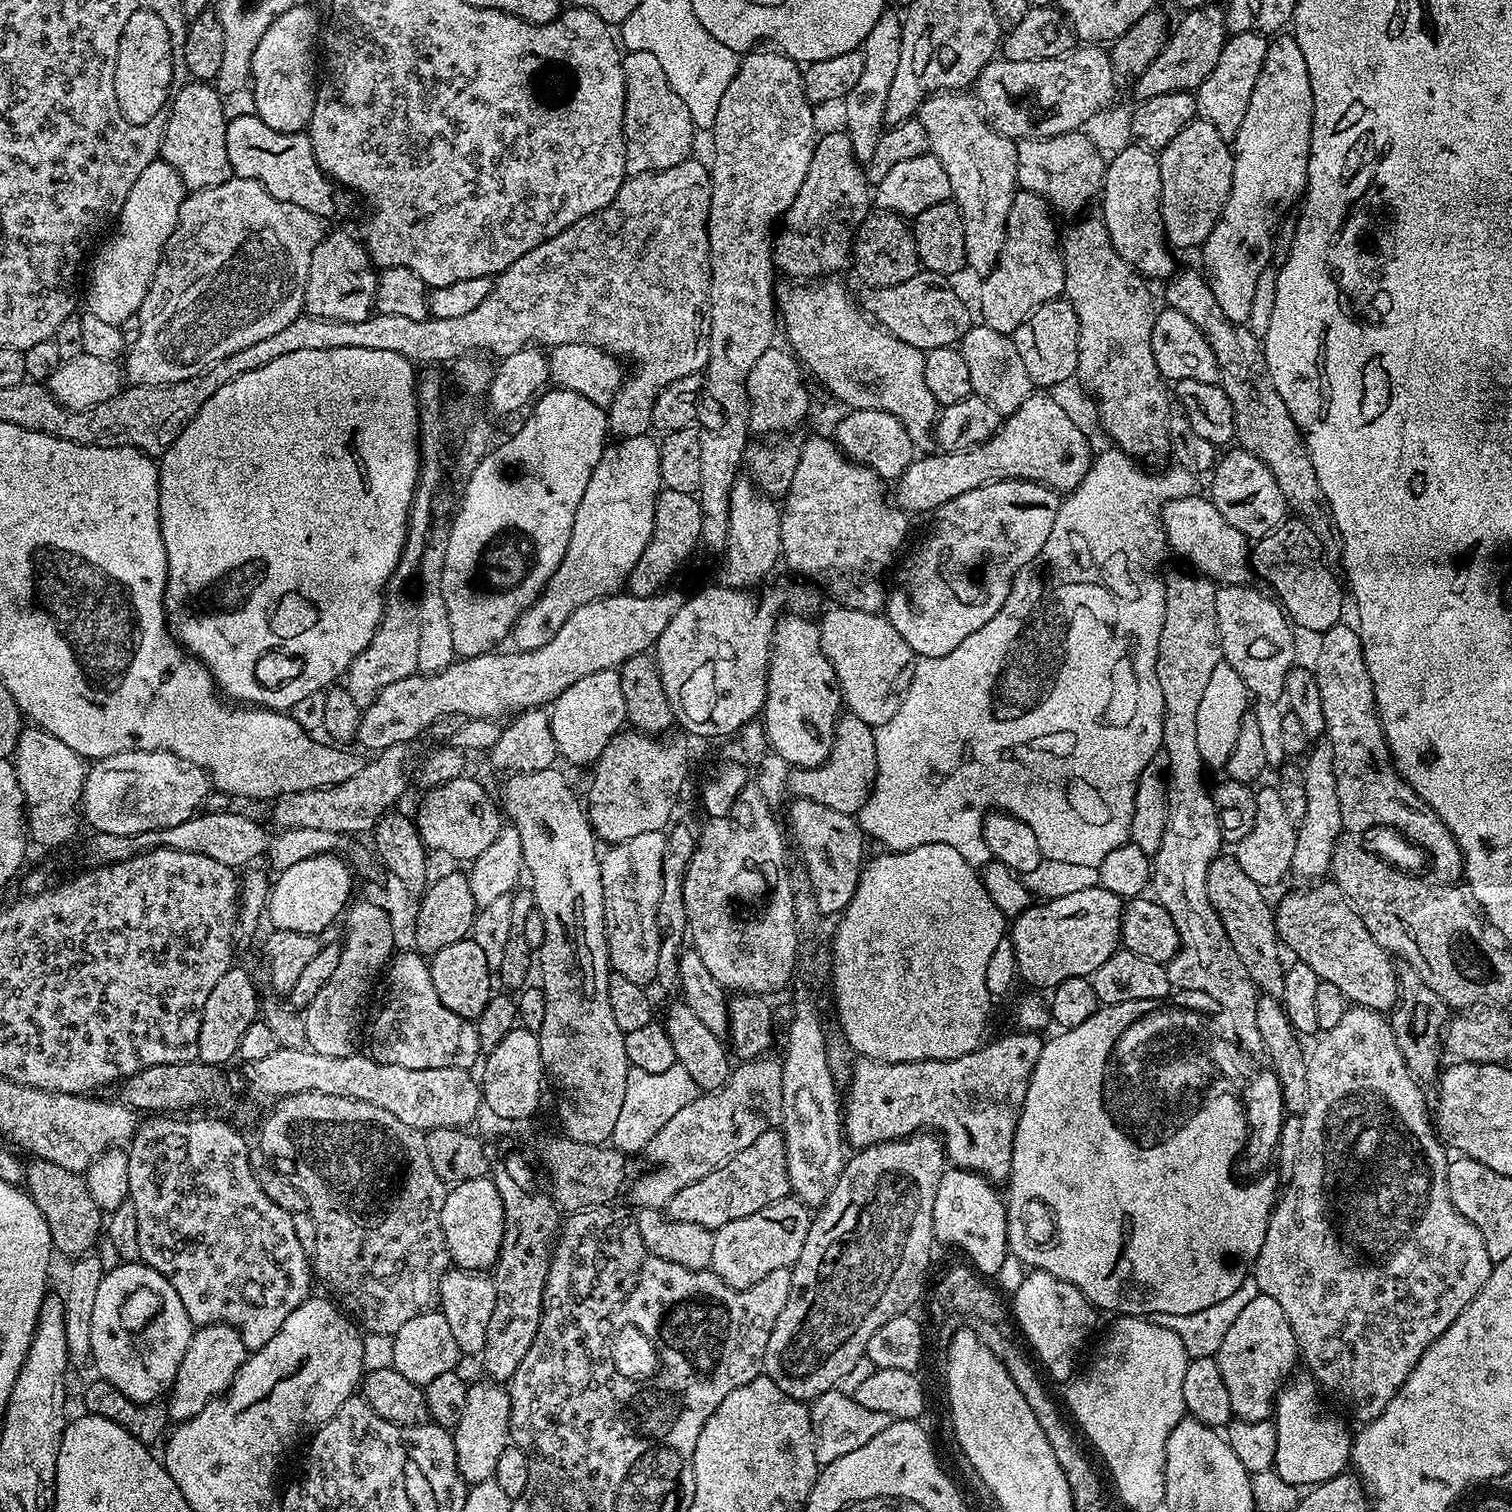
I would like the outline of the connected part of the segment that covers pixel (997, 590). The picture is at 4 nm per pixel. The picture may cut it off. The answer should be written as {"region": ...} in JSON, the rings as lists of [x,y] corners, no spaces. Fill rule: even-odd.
{"region":[[[999,480],[993,484],[982,486],[978,490],[970,490],[966,494],[958,494],[958,498],[954,498],[941,506],[935,513],[936,525],[933,526],[932,533],[925,538],[924,545],[905,562],[904,569],[900,572],[901,585],[896,584],[893,588],[891,585],[890,591],[886,596],[888,621],[892,623],[894,630],[898,630],[898,634],[902,634],[902,638],[906,638],[906,646],[910,646],[912,653],[917,657],[942,658],[946,654],[950,654],[956,646],[962,646],[962,642],[966,642],[966,638],[970,638],[970,634],[974,634],[976,630],[982,630],[982,626],[986,626],[986,622],[990,622],[1002,610],[1016,575],[1032,563],[1033,558],[1042,550],[1042,546],[1046,546],[1046,538],[1050,538],[1050,530],[1054,530],[1054,518],[1058,518],[1058,510],[1061,503],[1061,497],[1056,489],[1048,488],[1045,484],[1035,484],[1032,480]]]}

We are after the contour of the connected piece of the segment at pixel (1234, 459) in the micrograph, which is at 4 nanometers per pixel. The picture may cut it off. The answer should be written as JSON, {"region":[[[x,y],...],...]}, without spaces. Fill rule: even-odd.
{"region":[[[1236,446],[1219,457],[1218,463],[1211,473],[1212,493],[1210,499],[1218,506],[1218,514],[1234,526],[1249,541],[1255,542],[1268,536],[1289,515],[1288,503],[1284,501],[1282,490],[1278,490],[1278,482],[1274,482],[1274,474],[1254,454]]]}

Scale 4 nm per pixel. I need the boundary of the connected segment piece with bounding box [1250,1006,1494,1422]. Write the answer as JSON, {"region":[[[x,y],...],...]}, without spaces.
{"region":[[[1350,1006],[1346,1014],[1342,1014],[1338,1026],[1323,1033],[1316,1042],[1307,1053],[1306,1106],[1300,1116],[1302,1138],[1298,1138],[1298,1162],[1294,1162],[1294,1174],[1285,1183],[1288,1184],[1285,1188],[1283,1185],[1272,1209],[1272,1217],[1266,1226],[1266,1238],[1262,1242],[1262,1250],[1258,1250],[1258,1258],[1252,1265],[1250,1275],[1258,1282],[1261,1296],[1274,1298],[1274,1302],[1282,1306],[1290,1322],[1290,1330],[1294,1330],[1296,1345],[1300,1348],[1299,1359],[1312,1371],[1311,1379],[1323,1391],[1325,1388],[1334,1399],[1341,1400],[1360,1422],[1367,1422],[1378,1418],[1378,1414],[1386,1410],[1390,1398],[1398,1394],[1414,1366],[1418,1366],[1422,1354],[1426,1354],[1426,1350],[1442,1333],[1450,1330],[1454,1318],[1458,1318],[1458,1314],[1470,1306],[1478,1290],[1486,1286],[1486,1278],[1490,1278],[1494,1265],[1490,1254],[1486,1254],[1482,1230],[1458,1214],[1454,1202],[1450,1202],[1446,1182],[1450,1156],[1436,1131],[1429,1101],[1428,1104],[1424,1101],[1424,1092],[1420,1089],[1423,1087],[1406,1066],[1402,1050],[1398,1050],[1398,1042],[1394,1042],[1389,1017],[1369,1008]]]}

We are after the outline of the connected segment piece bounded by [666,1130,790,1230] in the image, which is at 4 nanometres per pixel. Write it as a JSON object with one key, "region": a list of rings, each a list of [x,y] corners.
{"region":[[[773,1130],[750,1142],[746,1150],[734,1154],[730,1162],[706,1174],[706,1178],[698,1178],[698,1182],[674,1194],[666,1205],[666,1215],[671,1220],[694,1222],[715,1230],[726,1226],[726,1222],[734,1222],[734,1218],[746,1218],[746,1214],[754,1214],[754,1210],[762,1210],[783,1200],[789,1192],[784,1133]]]}

